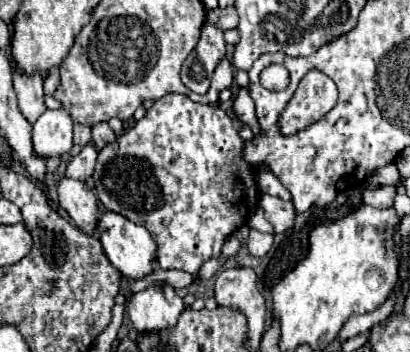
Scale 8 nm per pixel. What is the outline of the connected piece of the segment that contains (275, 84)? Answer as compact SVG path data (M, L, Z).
M271 64L260 75L260 83L270 91L281 91L288 86L288 70L284 64Z

